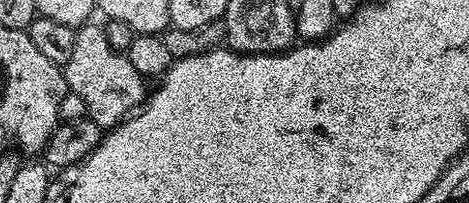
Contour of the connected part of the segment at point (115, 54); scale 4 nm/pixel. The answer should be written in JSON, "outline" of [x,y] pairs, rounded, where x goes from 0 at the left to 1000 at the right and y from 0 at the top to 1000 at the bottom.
{"outline":[[[186,108],[160,153],[151,281],[141,300],[136,350],[143,438],[171,463],[188,586],[220,640],[243,631],[316,488],[313,399],[281,330],[281,305],[273,305],[267,251],[237,227],[224,133],[209,123],[207,138],[200,108]]]}

